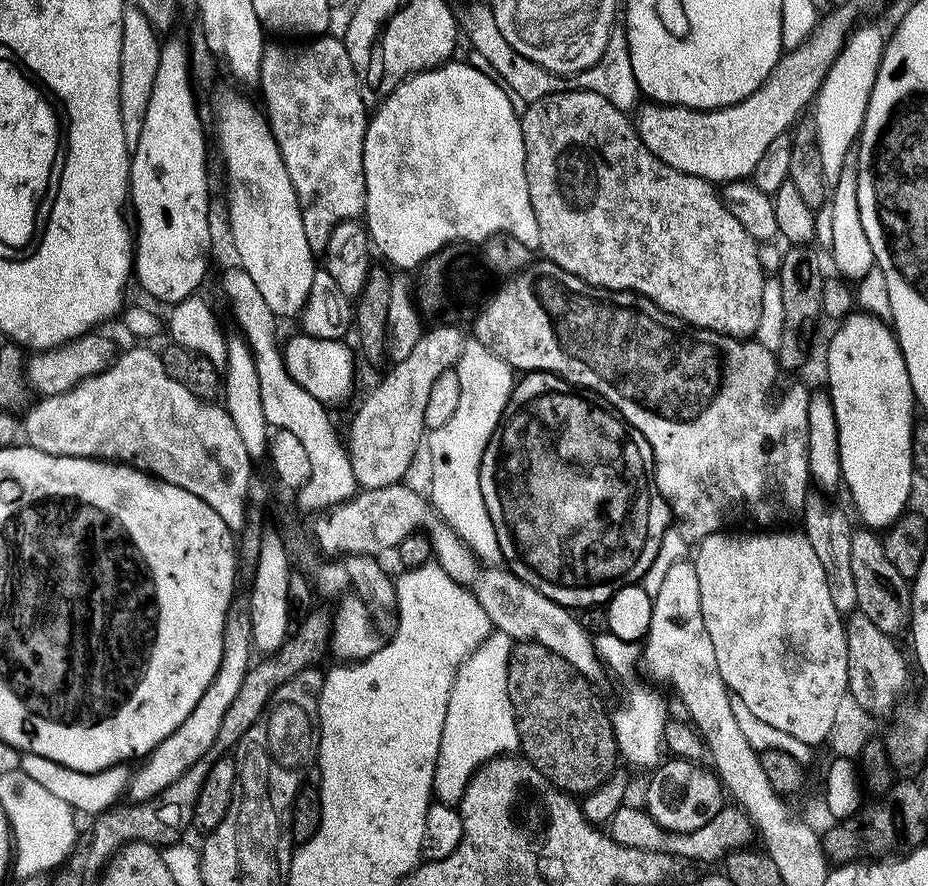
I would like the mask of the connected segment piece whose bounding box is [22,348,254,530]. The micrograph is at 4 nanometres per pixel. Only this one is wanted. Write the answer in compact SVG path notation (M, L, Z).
M148 348L121 351L108 367L84 380L68 392L37 399L37 404L22 416L22 436L27 447L37 448L51 456L86 456L90 460L107 460L126 464L149 476L190 490L218 518L233 530L244 527L248 504L247 490L254 484L254 462L246 454L246 445L226 409L216 402L198 399L182 382L166 374L163 359Z

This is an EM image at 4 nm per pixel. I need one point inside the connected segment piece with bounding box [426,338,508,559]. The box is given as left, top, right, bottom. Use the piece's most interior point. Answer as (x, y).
(456, 447)

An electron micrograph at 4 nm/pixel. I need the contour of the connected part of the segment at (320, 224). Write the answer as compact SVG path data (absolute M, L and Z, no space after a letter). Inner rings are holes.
M325 34L303 42L305 44L265 43L258 88L264 91L264 100L268 103L266 119L298 198L306 242L310 242L313 254L322 254L326 250L326 242L330 242L334 226L338 226L341 220L354 220L364 215L364 139L370 112L369 109L364 109L366 96L343 39L336 37L335 40L332 34Z

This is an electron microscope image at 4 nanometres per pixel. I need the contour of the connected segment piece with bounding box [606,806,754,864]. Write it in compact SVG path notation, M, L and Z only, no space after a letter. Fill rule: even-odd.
M623 806L613 814L612 819L606 824L606 831L612 840L622 846L630 846L634 850L650 850L651 852L665 852L685 862L701 860L708 864L711 860L723 861L730 850L744 850L754 840L752 821L748 819L744 809L739 806L724 806L720 813L706 826L698 830L690 830L689 833L668 832L652 820L643 807L629 808Z

